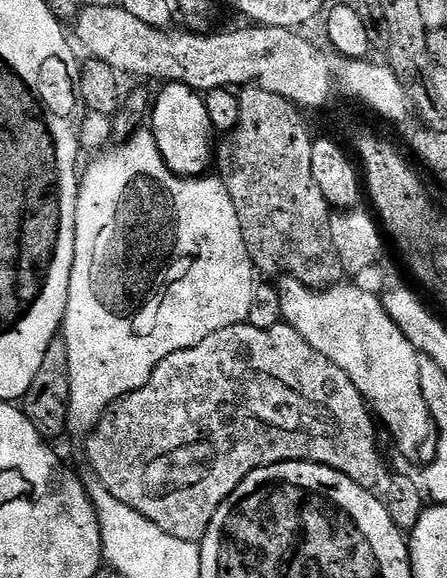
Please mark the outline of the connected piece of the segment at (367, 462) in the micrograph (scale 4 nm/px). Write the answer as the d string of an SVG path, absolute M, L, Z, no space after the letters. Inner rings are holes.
M283 321L270 329L254 329L247 322L230 325L226 329L218 329L218 333L210 333L210 337L206 337L206 341L202 341L190 349L170 353L170 357L166 357L166 361L162 361L158 365L158 369L154 369L150 381L146 381L146 385L142 385L142 389L122 397L108 408L108 411L98 420L87 436L89 439L84 451L92 458L93 471L91 472L95 478L106 485L106 489L110 493L114 493L114 497L118 497L118 501L122 501L124 507L142 513L142 517L154 521L154 525L158 525L158 529L162 529L162 533L170 533L172 539L199 544L203 540L204 534L210 529L210 521L214 521L214 513L218 513L222 501L226 501L226 497L230 497L230 493L234 493L234 489L238 489L238 485L242 485L242 481L246 481L246 477L250 477L250 473L275 463L301 461L320 463L323 467L329 467L350 477L350 481L354 481L358 485L376 489L380 483L380 447L376 444L376 427L378 428L378 423L373 412L364 402L364 397L358 393L354 381L350 381L345 368L334 365L334 361L322 357L322 353L318 353L318 349L314 349L299 333Z

